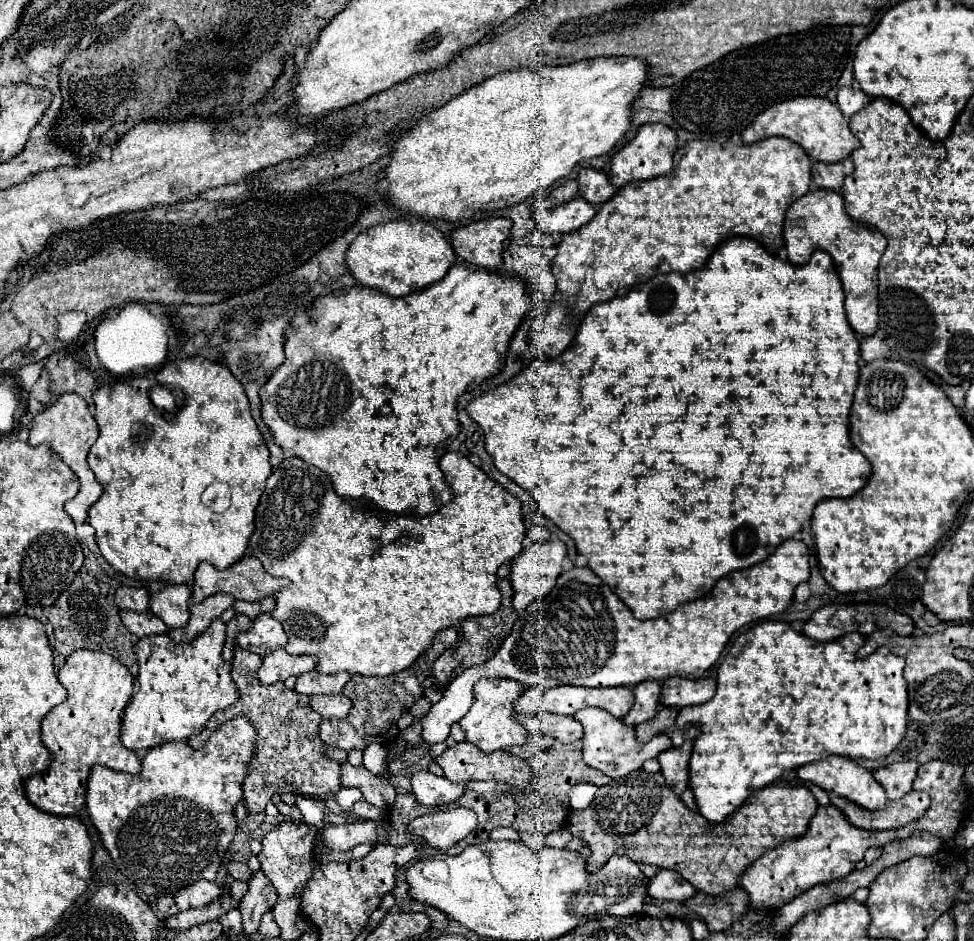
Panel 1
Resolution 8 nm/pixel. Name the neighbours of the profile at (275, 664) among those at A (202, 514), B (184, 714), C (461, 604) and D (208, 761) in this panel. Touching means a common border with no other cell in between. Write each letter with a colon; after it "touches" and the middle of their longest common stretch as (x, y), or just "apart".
A: apart
B: apart
C: touches (302, 653)
D: apart

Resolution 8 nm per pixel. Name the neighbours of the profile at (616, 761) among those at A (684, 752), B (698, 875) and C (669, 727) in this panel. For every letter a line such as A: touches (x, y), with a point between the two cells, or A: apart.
A: touches (664, 750)
B: touches (626, 775)
C: touches (652, 737)

